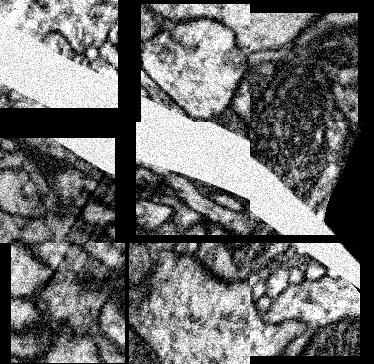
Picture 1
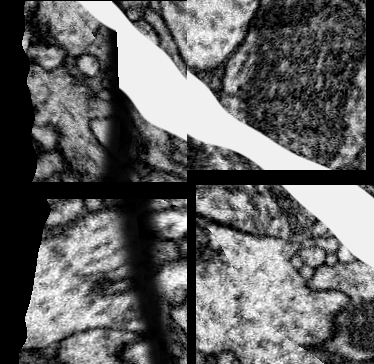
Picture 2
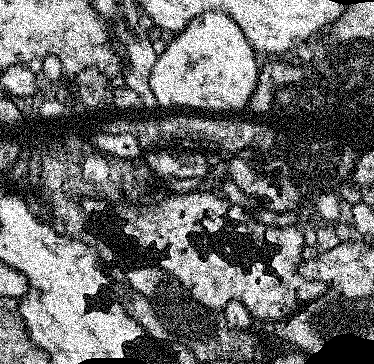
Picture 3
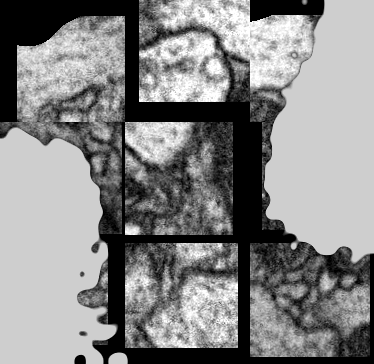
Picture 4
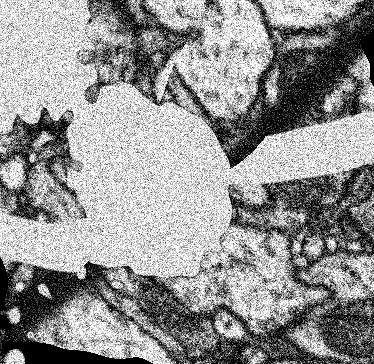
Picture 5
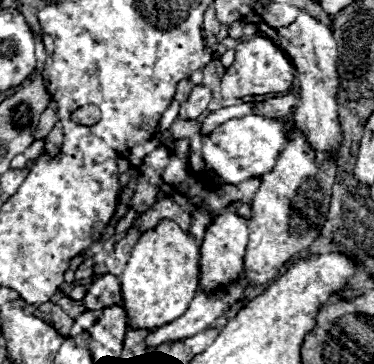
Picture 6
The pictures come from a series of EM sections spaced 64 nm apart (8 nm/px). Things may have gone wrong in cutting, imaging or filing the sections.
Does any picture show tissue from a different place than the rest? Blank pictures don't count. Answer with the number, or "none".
6

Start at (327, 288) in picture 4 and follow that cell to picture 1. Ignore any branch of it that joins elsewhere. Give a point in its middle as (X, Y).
(318, 271)

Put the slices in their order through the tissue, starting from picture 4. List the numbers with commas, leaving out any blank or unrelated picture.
4, 2, 1, 5, 3

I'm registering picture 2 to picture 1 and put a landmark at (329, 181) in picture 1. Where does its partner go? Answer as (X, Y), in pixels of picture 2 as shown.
(349, 151)

